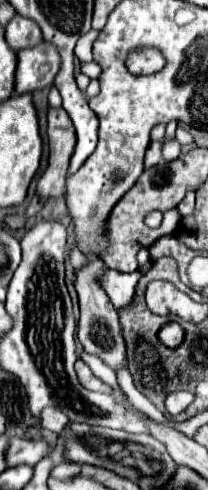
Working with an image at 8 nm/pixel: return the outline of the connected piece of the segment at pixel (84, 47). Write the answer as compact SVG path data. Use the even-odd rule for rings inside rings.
M89 30L85 36L79 38L79 42L77 42L77 46L75 46L75 56L77 56L79 60L85 60L85 62L91 60L91 46L93 46L93 42L97 40L97 36L99 36L97 30Z

